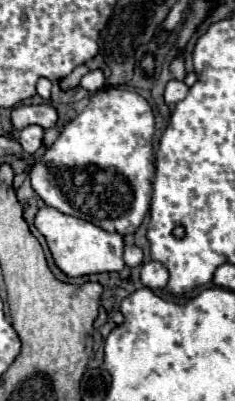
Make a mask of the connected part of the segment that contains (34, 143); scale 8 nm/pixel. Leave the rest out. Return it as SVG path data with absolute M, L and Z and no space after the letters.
M28 126L20 132L20 146L26 154L34 154L44 142L44 130L40 126Z

